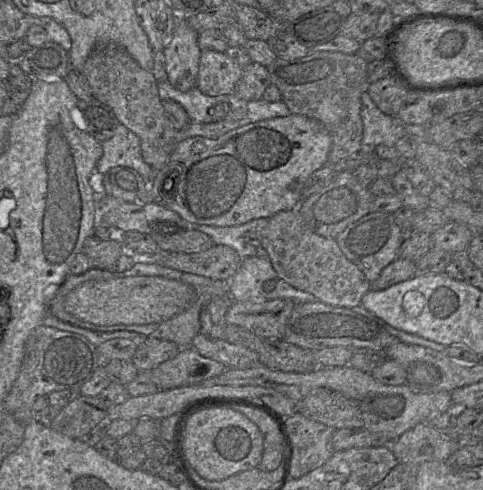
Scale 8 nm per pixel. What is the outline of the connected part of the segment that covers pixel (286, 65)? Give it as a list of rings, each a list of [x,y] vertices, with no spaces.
[[[310,51],[301,58],[276,58],[267,67],[271,84],[279,89],[291,114],[319,121],[331,136],[328,163],[337,163],[362,150],[361,95],[369,86],[367,62],[358,54]]]

